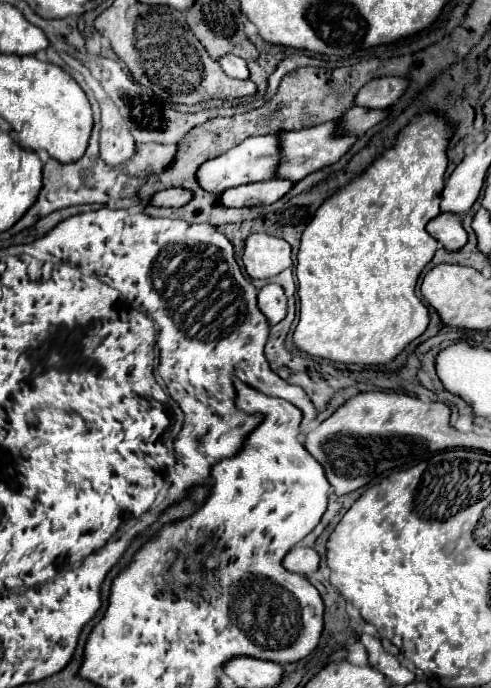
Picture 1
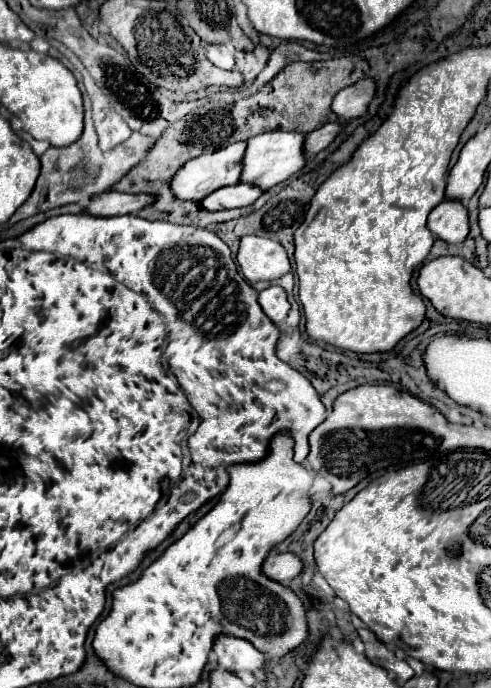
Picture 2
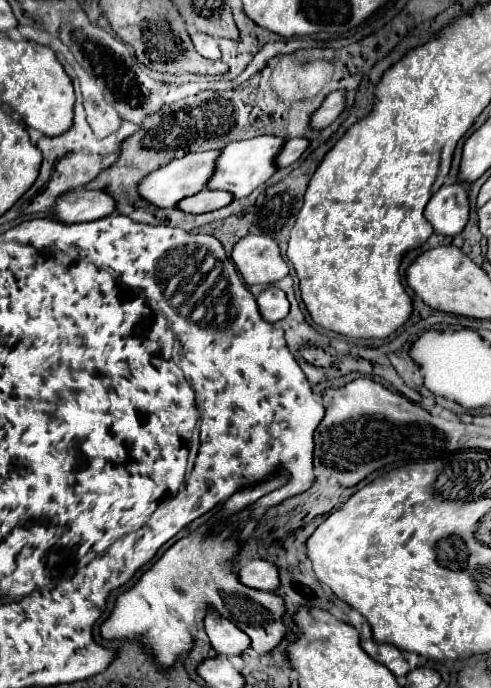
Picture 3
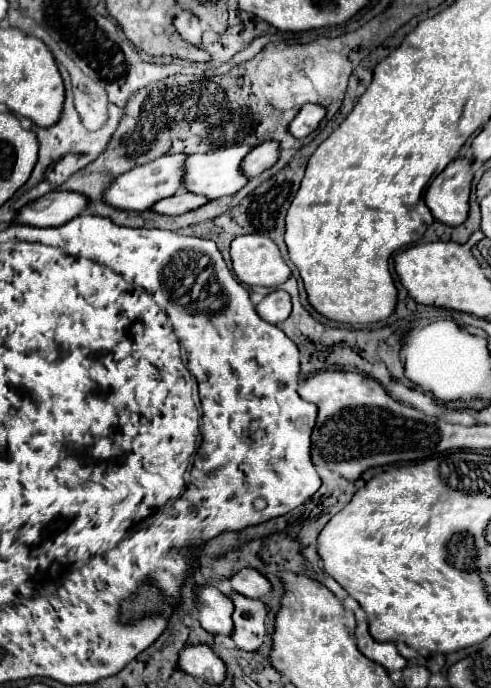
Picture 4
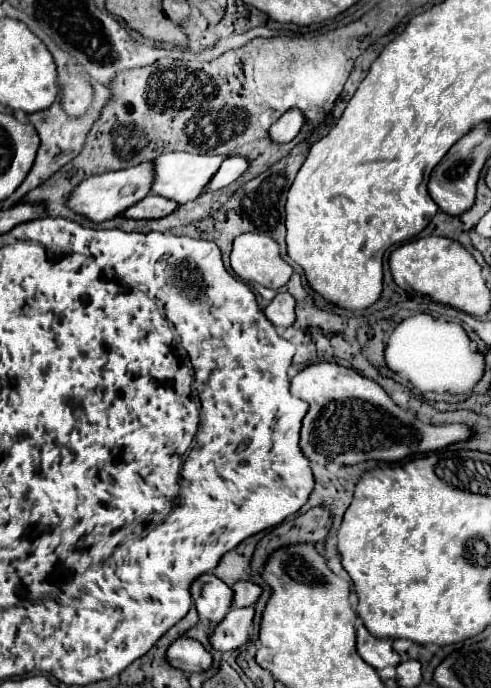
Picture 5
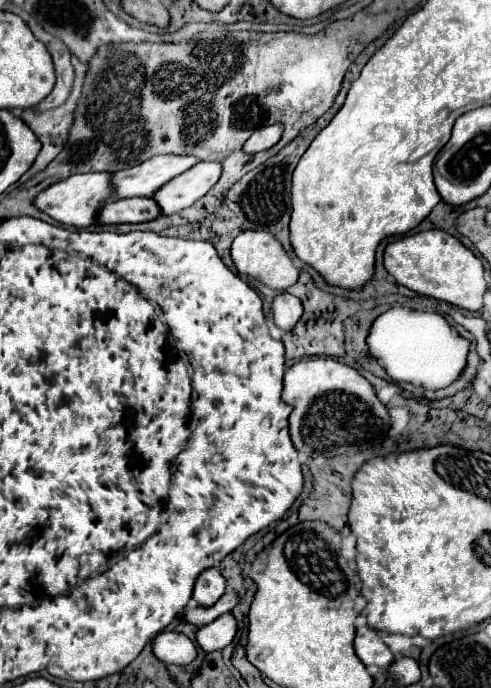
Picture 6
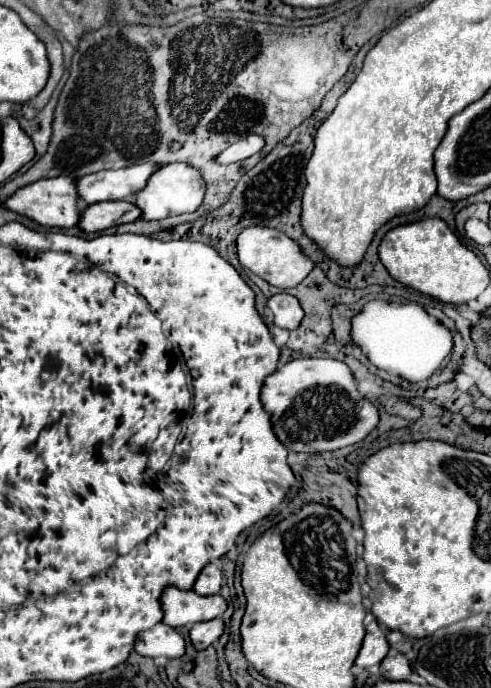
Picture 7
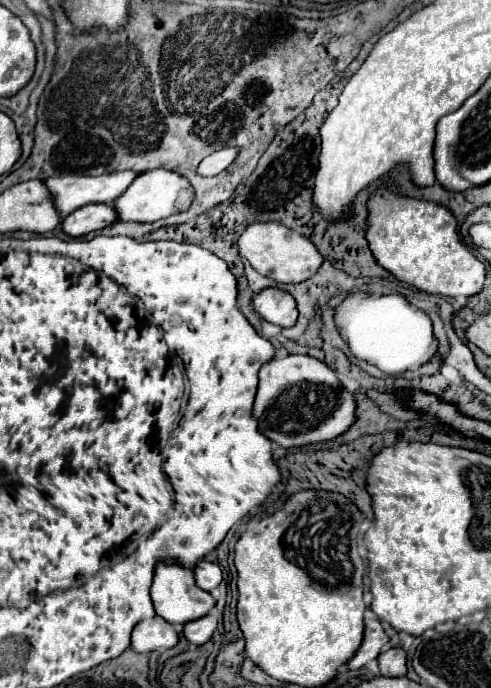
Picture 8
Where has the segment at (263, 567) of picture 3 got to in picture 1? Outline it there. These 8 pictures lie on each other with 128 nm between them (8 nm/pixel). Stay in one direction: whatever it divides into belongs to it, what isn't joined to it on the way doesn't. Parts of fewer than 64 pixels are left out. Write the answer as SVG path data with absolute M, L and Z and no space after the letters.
M296 544L284 556L284 568L286 570L292 570L296 574L306 574L306 576L310 576L318 570L318 562L320 562L320 556L316 554L316 550L306 548L302 544Z

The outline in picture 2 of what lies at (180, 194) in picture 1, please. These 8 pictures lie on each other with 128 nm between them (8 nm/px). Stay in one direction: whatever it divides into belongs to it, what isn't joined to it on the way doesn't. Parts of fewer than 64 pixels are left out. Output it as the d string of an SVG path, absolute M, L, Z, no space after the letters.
M106 190L104 194L96 194L90 198L86 212L96 216L120 216L134 214L146 204L152 204L154 198L150 194L122 194L116 190Z

